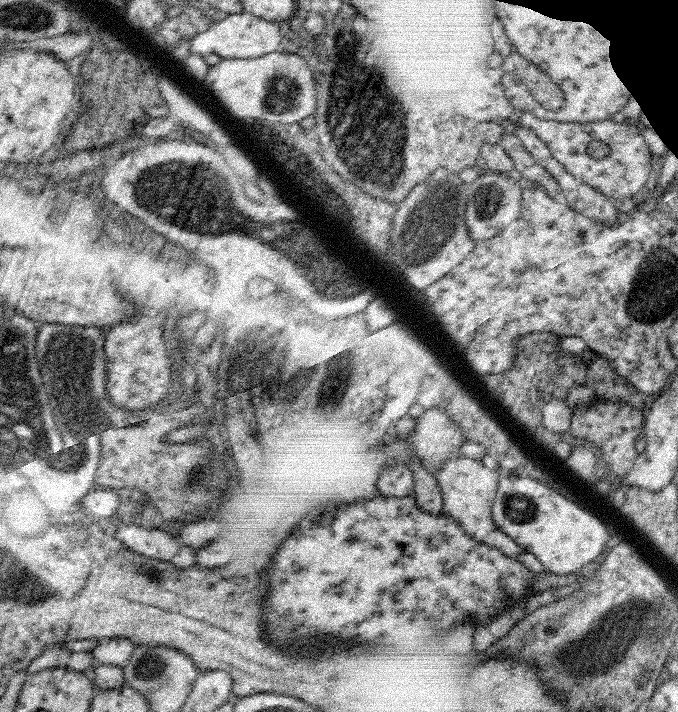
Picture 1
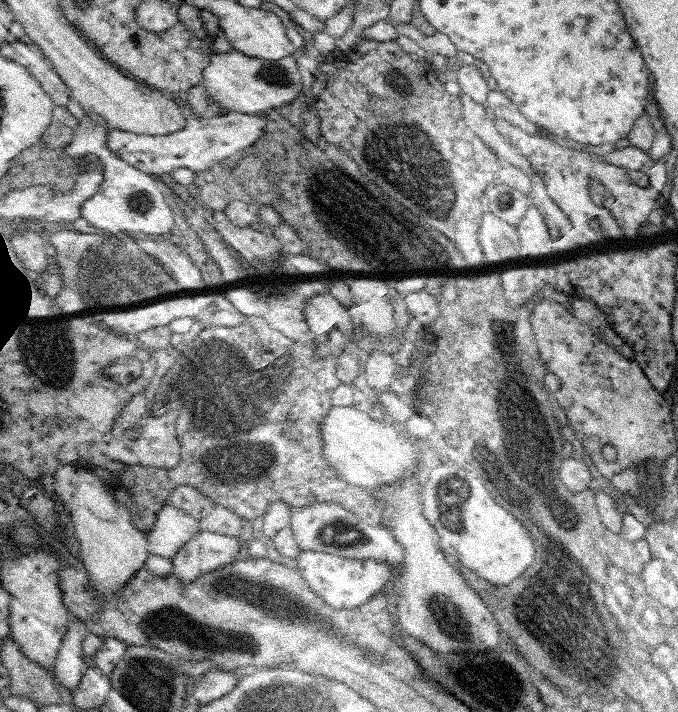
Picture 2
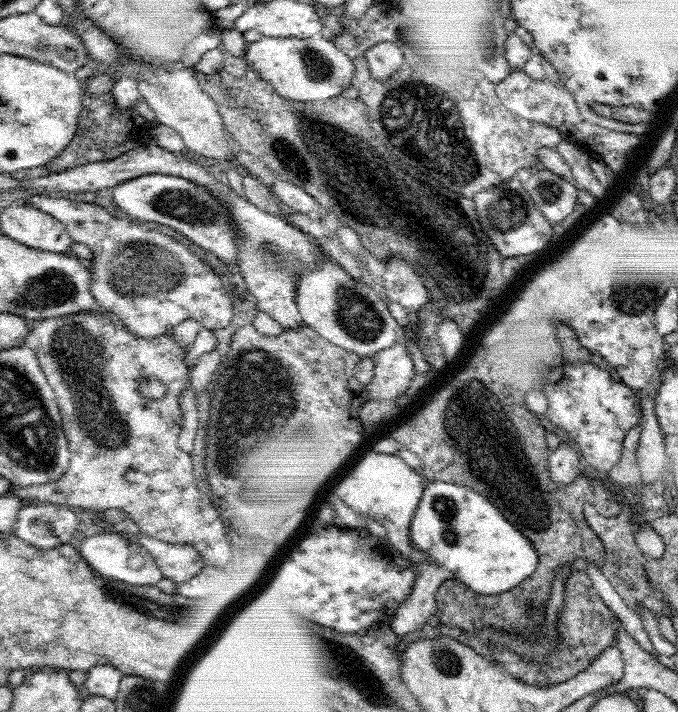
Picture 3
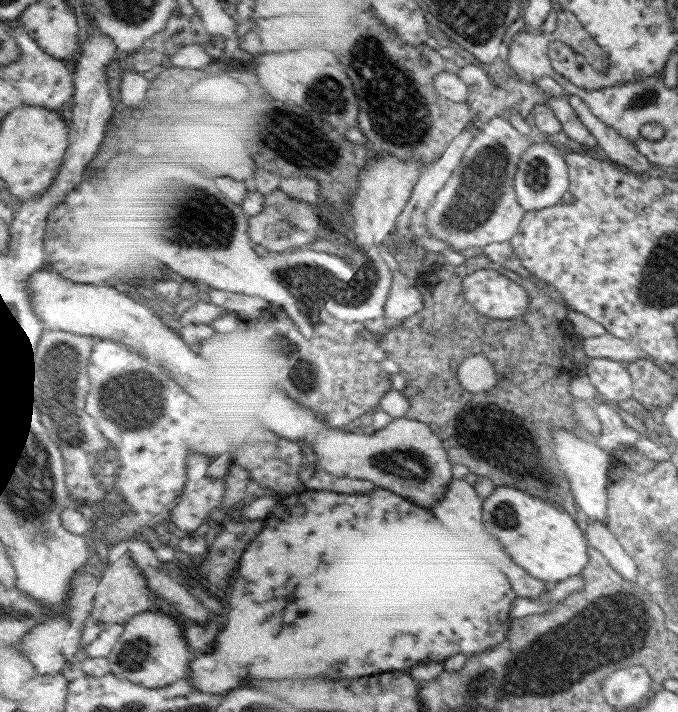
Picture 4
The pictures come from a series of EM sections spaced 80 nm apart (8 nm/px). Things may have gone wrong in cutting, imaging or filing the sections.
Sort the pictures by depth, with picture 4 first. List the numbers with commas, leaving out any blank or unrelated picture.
4, 1, 3, 2

